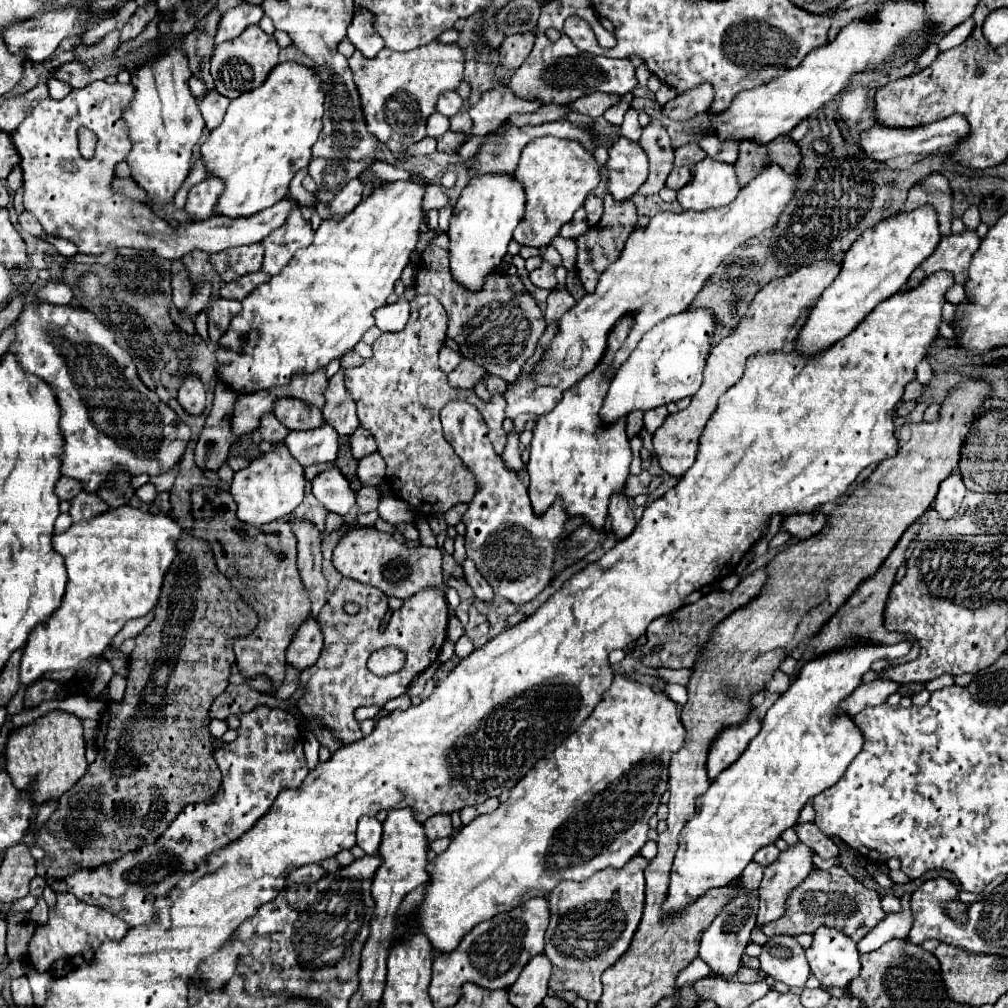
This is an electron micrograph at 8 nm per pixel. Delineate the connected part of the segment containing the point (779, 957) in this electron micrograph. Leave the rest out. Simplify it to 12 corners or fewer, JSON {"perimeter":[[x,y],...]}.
{"perimeter":[[774,936],[762,948],[762,970],[804,988],[810,968],[792,936]]}

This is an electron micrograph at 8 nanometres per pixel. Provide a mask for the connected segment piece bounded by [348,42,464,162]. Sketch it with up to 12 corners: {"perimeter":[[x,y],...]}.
{"perimeter":[[430,42],[348,58],[370,134],[398,160],[426,138],[464,56]]}

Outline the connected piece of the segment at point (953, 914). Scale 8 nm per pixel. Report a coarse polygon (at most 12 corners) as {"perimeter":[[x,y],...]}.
{"perimeter":[[960,900],[944,906],[950,918],[966,922],[966,904]]}

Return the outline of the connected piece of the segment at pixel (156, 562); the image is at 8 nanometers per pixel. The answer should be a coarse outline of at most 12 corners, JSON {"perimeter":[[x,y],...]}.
{"perimeter":[[132,506],[52,536],[62,606],[20,682],[76,670],[154,610],[182,528]]}

